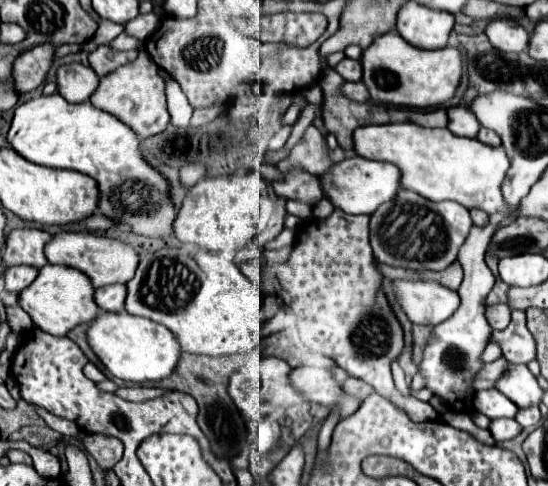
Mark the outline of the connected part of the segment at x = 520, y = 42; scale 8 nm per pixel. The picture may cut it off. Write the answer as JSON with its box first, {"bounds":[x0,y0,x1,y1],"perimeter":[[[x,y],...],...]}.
{"bounds":[486,17,530,53],"perimeter":[[[508,17],[494,19],[488,23],[486,35],[498,51],[506,51],[506,53],[526,51],[528,43],[530,43],[530,35],[526,33],[524,27],[520,27],[516,23],[518,23],[516,19],[508,19]]]}

